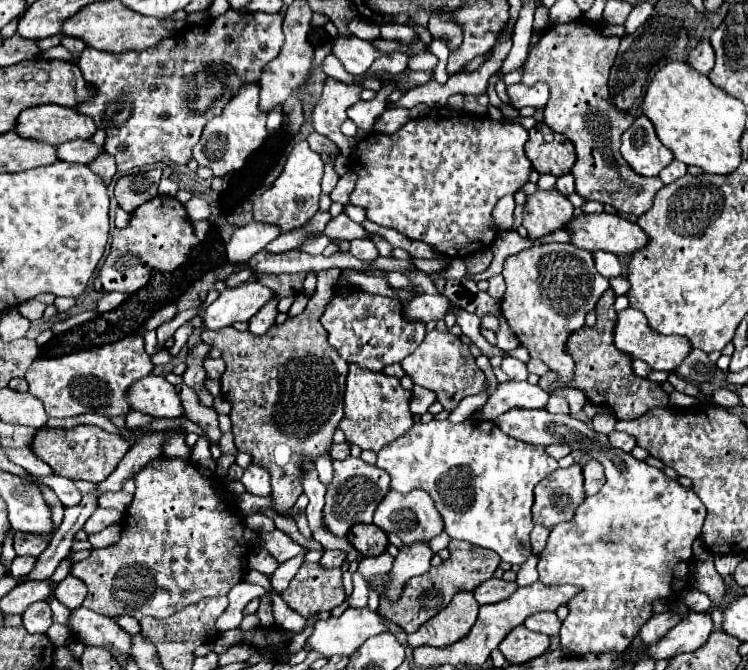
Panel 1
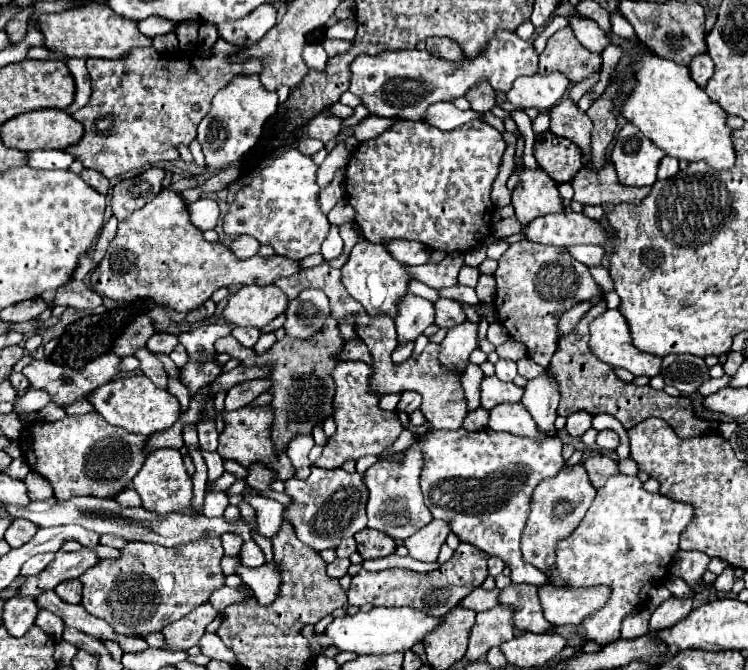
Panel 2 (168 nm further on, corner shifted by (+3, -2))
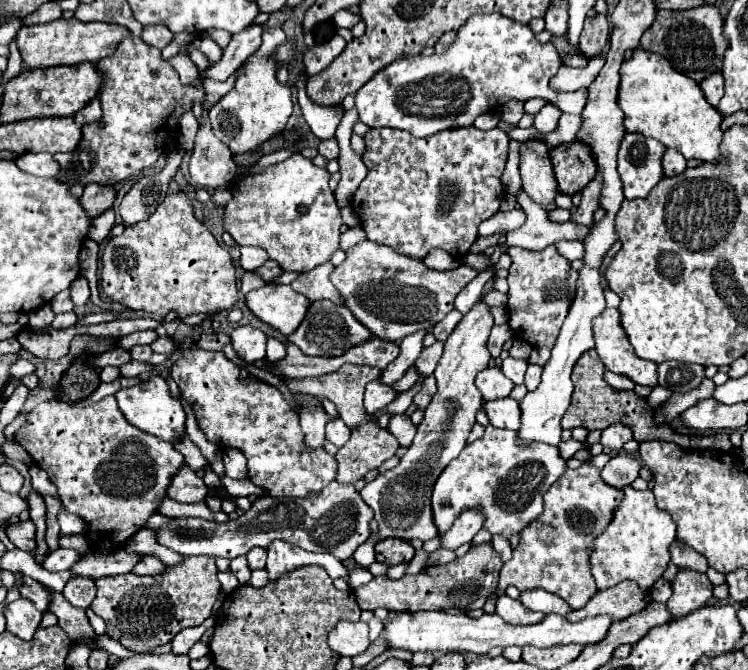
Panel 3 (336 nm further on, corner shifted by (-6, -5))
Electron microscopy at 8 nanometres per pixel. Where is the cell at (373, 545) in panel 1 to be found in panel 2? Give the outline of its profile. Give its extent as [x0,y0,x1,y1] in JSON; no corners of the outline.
[355,528,395,560]

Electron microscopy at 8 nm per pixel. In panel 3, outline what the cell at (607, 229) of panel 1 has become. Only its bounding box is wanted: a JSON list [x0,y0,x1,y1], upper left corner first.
[506,191,592,251]

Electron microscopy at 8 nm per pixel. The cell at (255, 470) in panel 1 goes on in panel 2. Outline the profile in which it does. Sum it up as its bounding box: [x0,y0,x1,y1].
[245,494,283,540]

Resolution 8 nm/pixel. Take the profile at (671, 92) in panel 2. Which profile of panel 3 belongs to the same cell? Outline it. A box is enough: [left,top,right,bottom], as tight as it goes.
[618,47,724,163]

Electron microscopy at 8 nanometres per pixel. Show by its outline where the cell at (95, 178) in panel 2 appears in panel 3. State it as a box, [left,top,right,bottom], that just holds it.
[82,183,116,215]

